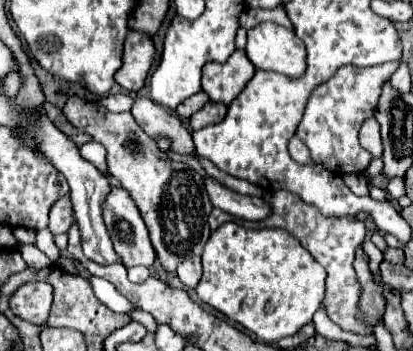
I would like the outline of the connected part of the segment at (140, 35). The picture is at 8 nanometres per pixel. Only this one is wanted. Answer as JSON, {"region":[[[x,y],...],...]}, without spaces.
{"region":[[[129,30],[123,42],[123,66],[115,72],[117,84],[129,92],[141,90],[153,64],[153,56],[153,38],[145,32]]]}

